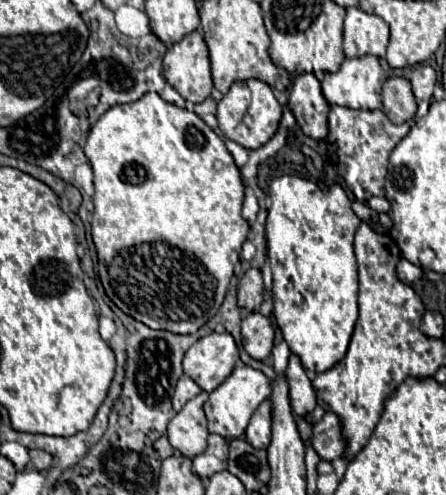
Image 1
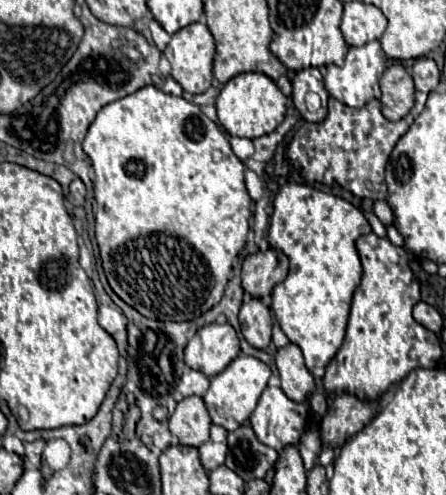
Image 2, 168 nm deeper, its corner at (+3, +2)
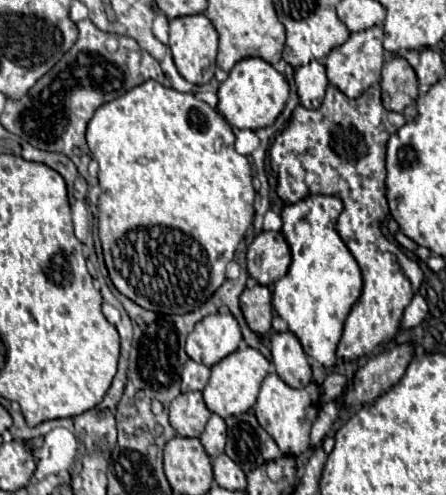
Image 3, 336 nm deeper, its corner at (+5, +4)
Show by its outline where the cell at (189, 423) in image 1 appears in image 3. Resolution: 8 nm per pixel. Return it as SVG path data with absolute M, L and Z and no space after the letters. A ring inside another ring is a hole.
M201 391L181 393L179 397L173 399L169 407L171 427L181 437L201 437L209 417L211 417L211 411L203 403Z

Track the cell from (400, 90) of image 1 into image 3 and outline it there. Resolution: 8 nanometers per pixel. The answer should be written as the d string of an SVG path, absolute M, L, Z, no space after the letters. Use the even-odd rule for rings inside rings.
M395 57L383 65L383 107L389 111L403 111L417 99L417 77L407 59Z

